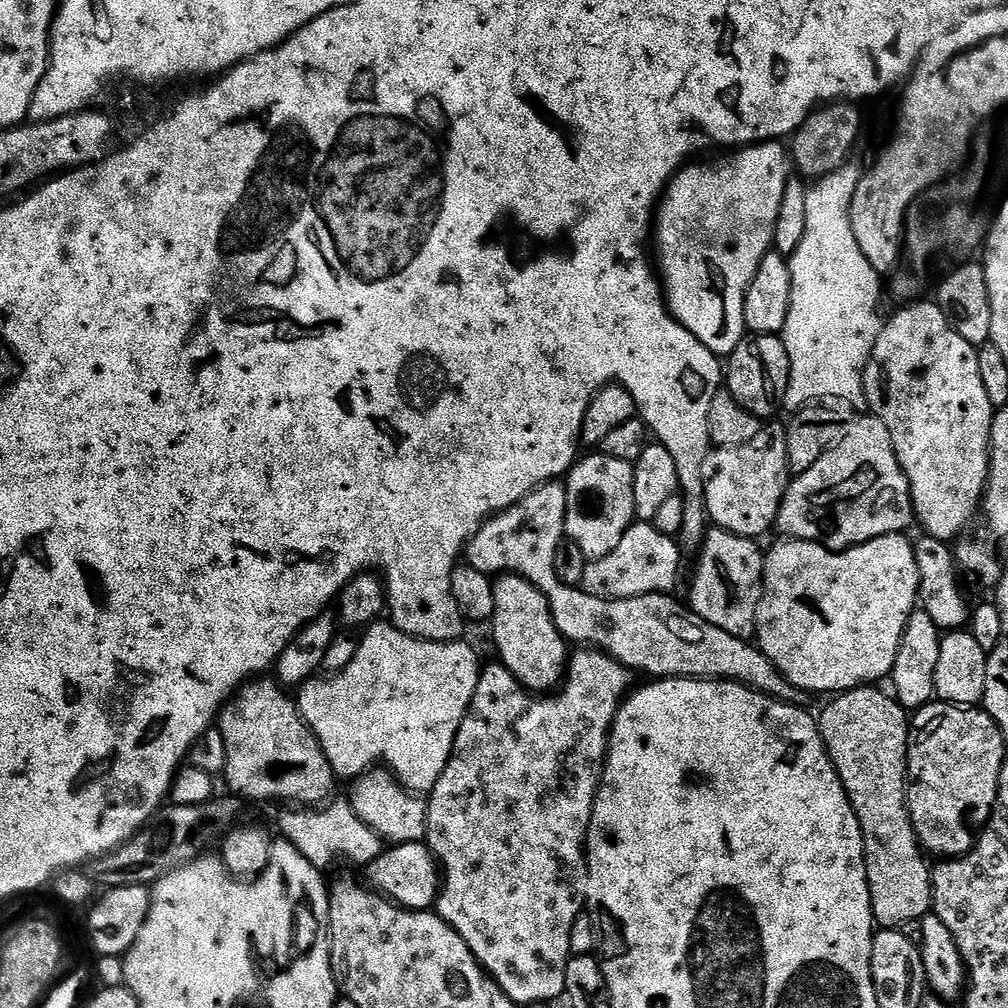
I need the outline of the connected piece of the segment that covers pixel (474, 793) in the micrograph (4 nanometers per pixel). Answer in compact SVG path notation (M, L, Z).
M581 647L571 653L567 661L566 675L555 694L544 694L537 698L524 688L500 662L485 663L480 673L480 681L474 690L474 698L468 707L468 713L462 718L462 726L456 735L454 750L442 778L433 786L427 797L428 831L426 843L436 857L442 869L442 887L436 897L435 911L470 946L487 975L491 976L508 997L518 1006L524 1004L544 1004L547 1000L561 999L566 986L566 966L572 959L572 931L576 919L585 911L584 900L589 899L588 862L586 845L588 827L592 821L592 811L600 782L604 779L604 759L608 756L608 736L612 732L612 723L633 687L633 673L613 656L607 656L598 648Z

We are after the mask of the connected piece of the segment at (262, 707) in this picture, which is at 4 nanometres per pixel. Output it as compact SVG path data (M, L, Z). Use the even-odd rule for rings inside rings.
M253 678L221 708L218 731L222 734L222 742L226 742L226 766L222 780L228 783L229 793L245 801L285 800L284 804L288 806L323 805L338 783L336 771L330 766L318 738L301 718L297 701L293 697L291 700L283 691L287 692L275 679Z

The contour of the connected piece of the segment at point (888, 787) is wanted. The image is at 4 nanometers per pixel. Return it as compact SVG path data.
M865 686L863 688L851 688L849 692L841 692L824 708L824 713L818 716L820 736L824 739L824 746L828 749L828 757L832 759L832 765L836 768L838 778L848 795L848 801L852 803L854 814L860 823L860 829L864 835L864 857L866 858L866 874L870 886L870 898L872 899L872 919L881 929L900 930L903 924L915 925L923 921L924 917L933 911L932 906L932 868L926 859L926 853L920 846L920 839L916 837L916 831L912 825L912 819L908 813L908 729L910 727L909 713L897 702L895 695L886 693L880 686Z

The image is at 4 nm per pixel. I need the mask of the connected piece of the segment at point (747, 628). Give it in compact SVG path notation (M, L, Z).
M713 527L704 537L698 549L696 573L692 576L692 589L688 592L687 603L692 611L703 620L734 634L738 638L751 641L756 634L756 615L760 596L764 593L765 553L755 539L735 536L724 528Z

